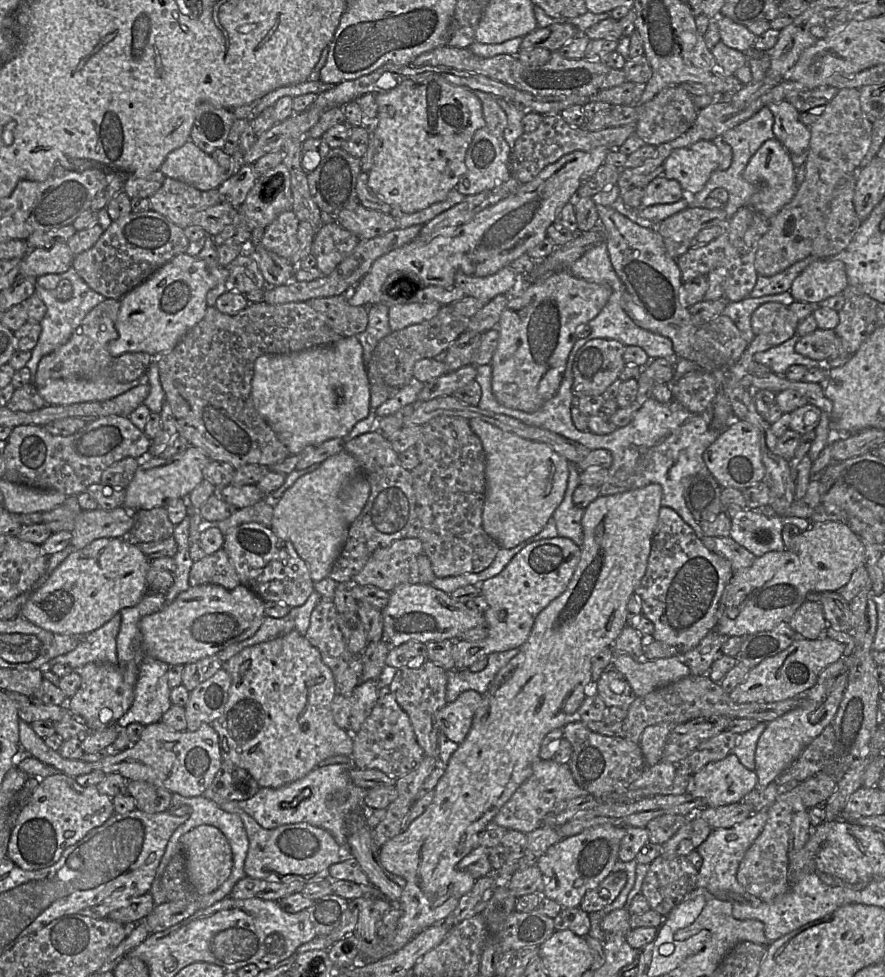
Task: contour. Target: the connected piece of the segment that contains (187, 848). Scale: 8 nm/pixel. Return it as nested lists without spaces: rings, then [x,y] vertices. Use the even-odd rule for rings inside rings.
[[[202,824],[194,827],[180,838],[180,852],[185,857],[185,870],[188,881],[200,896],[212,893],[229,877],[233,858],[229,842],[216,827]]]

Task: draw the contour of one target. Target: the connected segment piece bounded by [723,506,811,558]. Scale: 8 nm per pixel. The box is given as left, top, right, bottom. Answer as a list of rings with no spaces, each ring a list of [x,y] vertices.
[[[729,506],[723,510],[731,520],[730,538],[740,546],[751,552],[756,558],[768,552],[780,552],[785,550],[782,541],[782,529],[785,524],[795,525],[801,532],[810,528],[808,519],[798,517],[768,517],[751,509],[740,509],[736,506]]]

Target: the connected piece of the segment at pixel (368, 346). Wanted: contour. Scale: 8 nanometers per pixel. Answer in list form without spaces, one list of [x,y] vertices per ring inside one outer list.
[[[373,304],[367,306],[368,323],[366,329],[357,335],[363,348],[363,361],[365,366],[370,362],[377,344],[392,330],[389,327],[389,306]]]

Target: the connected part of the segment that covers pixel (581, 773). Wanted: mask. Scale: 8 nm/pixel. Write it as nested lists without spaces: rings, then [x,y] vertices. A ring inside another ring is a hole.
[[[580,720],[566,724],[563,727],[563,734],[573,748],[568,766],[574,780],[588,794],[596,798],[624,793],[641,777],[647,767],[639,744],[629,739],[594,733]]]

